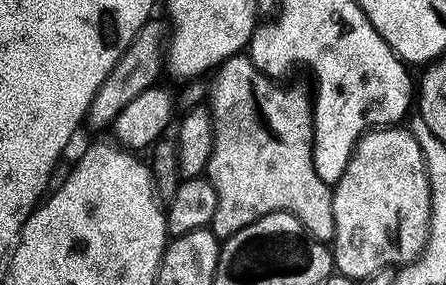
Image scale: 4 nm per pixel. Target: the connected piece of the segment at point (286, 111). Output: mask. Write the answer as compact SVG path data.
M235 56L226 59L221 66L213 71L212 77L214 79L209 79L208 82L208 109L210 118L214 122L214 143L212 144L212 154L206 165L205 177L210 179L212 188L216 188L216 216L210 222L209 229L213 230L214 235L219 240L225 240L232 237L240 228L244 228L272 212L282 210L285 214L295 214L304 224L304 228L308 228L308 232L320 239L321 242L333 243L334 196L331 187L327 186L324 180L320 180L320 176L316 176L316 168L314 167L314 111L311 95L307 91L305 94L298 86L290 86L285 90L282 84L279 84L275 79L258 71L250 62L249 57L246 56Z

